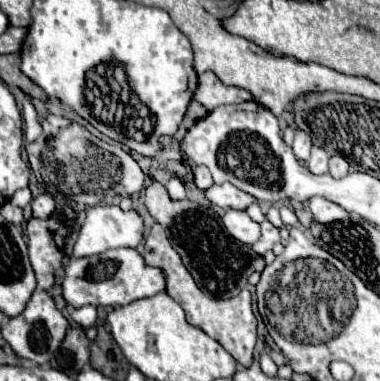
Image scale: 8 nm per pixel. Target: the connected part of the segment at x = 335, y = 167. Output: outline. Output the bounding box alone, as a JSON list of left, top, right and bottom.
[329,156,349,178]

